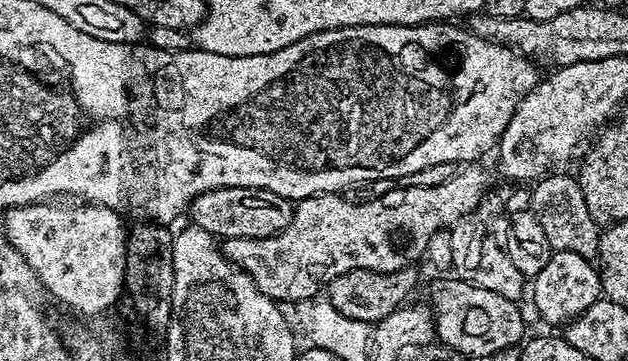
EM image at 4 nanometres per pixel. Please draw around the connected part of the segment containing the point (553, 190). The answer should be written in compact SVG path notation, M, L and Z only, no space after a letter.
M556 173L545 174L531 188L532 206L530 209L538 217L538 221L542 221L542 229L545 230L553 251L569 251L570 253L578 253L578 257L583 259L595 260L598 256L598 245L600 244L600 232L602 229L596 224L594 217L590 217L590 209L586 209L586 197L582 197L579 178L572 176L571 179L568 175L552 174Z

